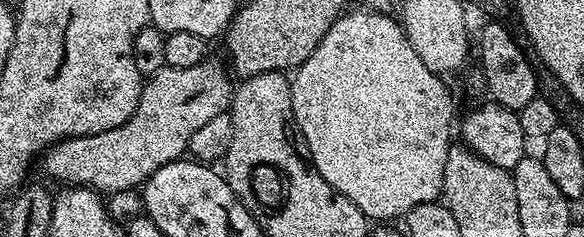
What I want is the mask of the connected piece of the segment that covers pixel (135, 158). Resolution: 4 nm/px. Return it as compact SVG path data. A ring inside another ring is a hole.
M205 59L194 67L165 65L143 82L138 107L126 123L98 135L68 137L49 146L42 157L45 171L64 185L90 188L102 195L139 188L158 167L179 160L187 152L189 139L195 131L210 123L215 116L231 110L234 81L229 70L221 65L211 59Z

